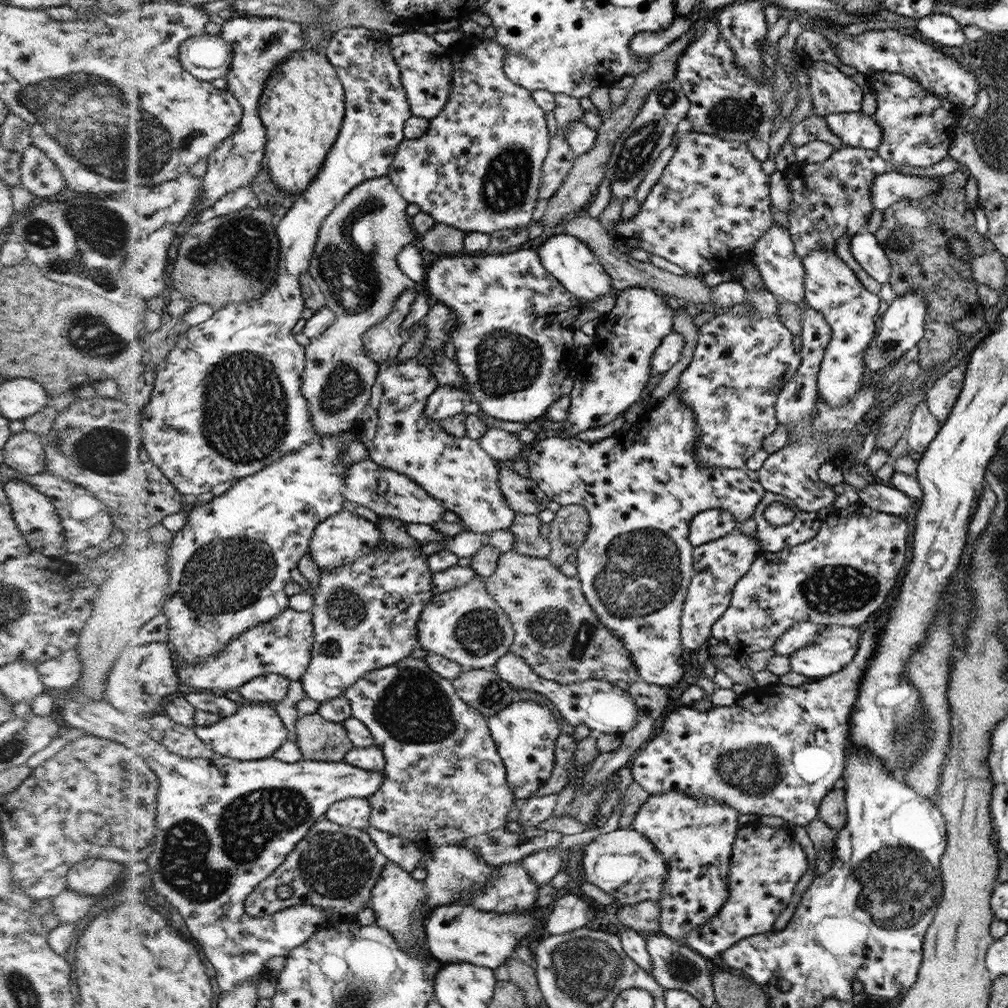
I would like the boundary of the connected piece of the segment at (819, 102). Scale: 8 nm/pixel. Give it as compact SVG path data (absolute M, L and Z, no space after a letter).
M814 60L807 74L812 101L810 115L825 117L839 112L862 110L862 89L836 66L822 60Z

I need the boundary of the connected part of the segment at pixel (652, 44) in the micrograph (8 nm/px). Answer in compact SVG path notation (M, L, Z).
M686 16L674 20L671 27L662 32L638 32L630 41L630 49L637 61L648 61L652 55L664 50L678 40L692 27L692 21Z

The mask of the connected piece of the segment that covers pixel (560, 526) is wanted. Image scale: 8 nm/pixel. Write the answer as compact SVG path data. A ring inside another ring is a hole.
M561 505L550 526L547 540L551 552L547 558L560 568L568 560L568 556L576 553L586 541L591 529L589 512L582 505Z

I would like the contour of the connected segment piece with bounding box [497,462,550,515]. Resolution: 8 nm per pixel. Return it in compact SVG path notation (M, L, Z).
M511 463L499 464L499 485L507 503L516 511L516 514L537 515L546 510L550 499L542 492L530 478L523 478L514 472Z

